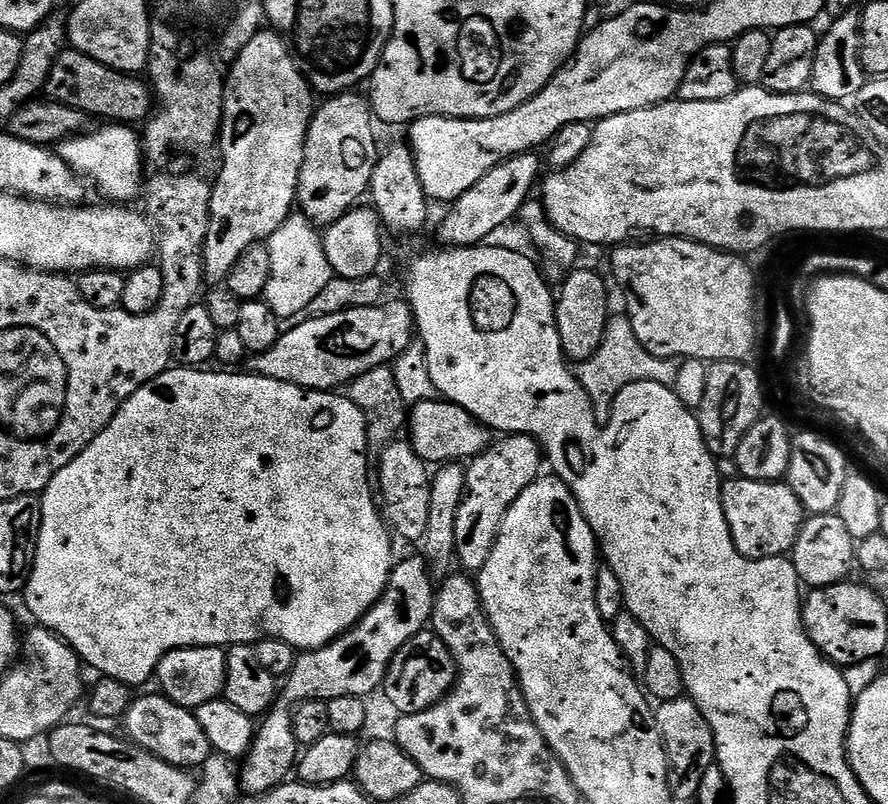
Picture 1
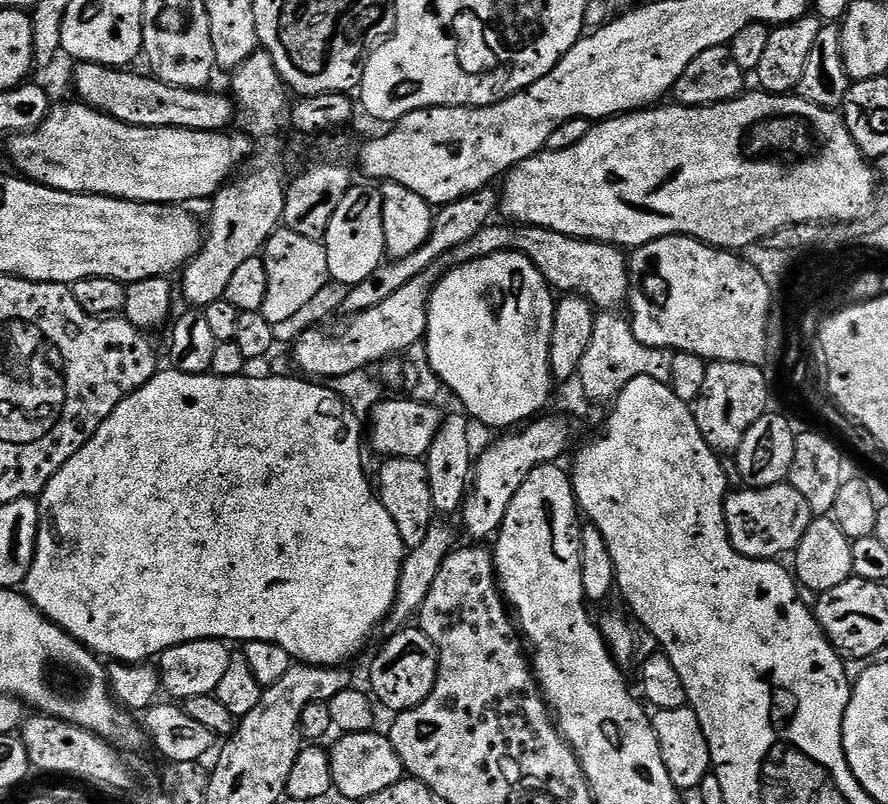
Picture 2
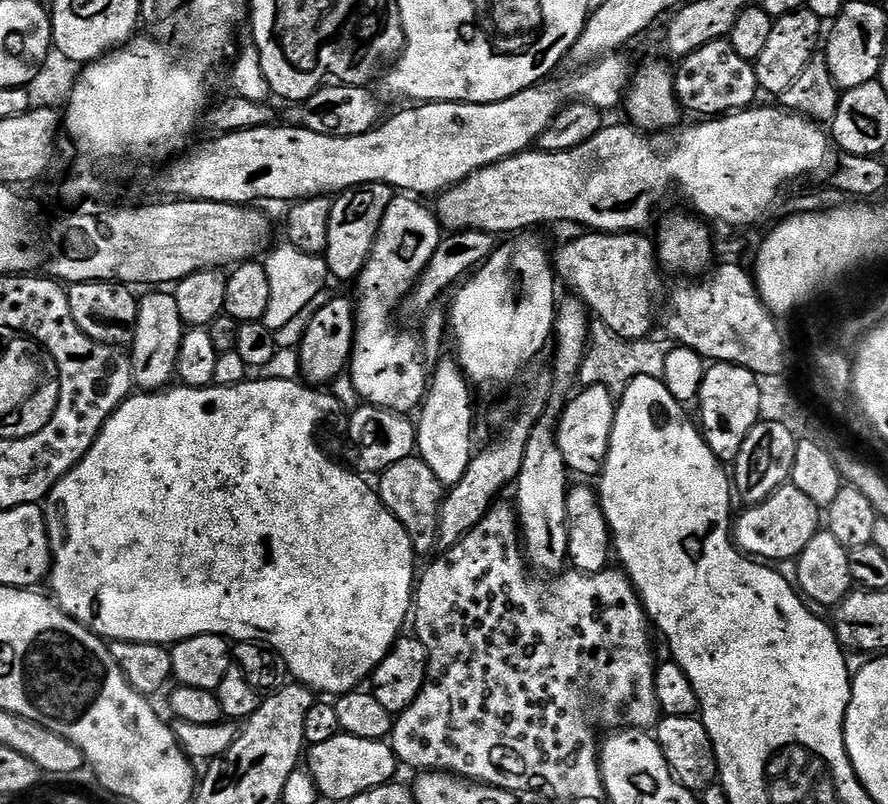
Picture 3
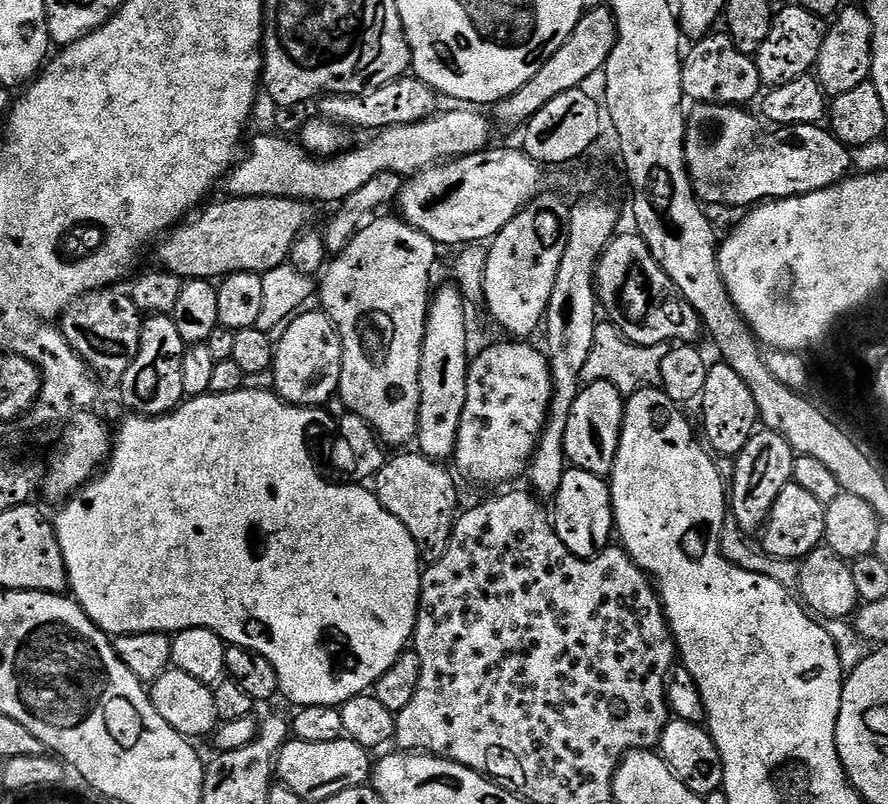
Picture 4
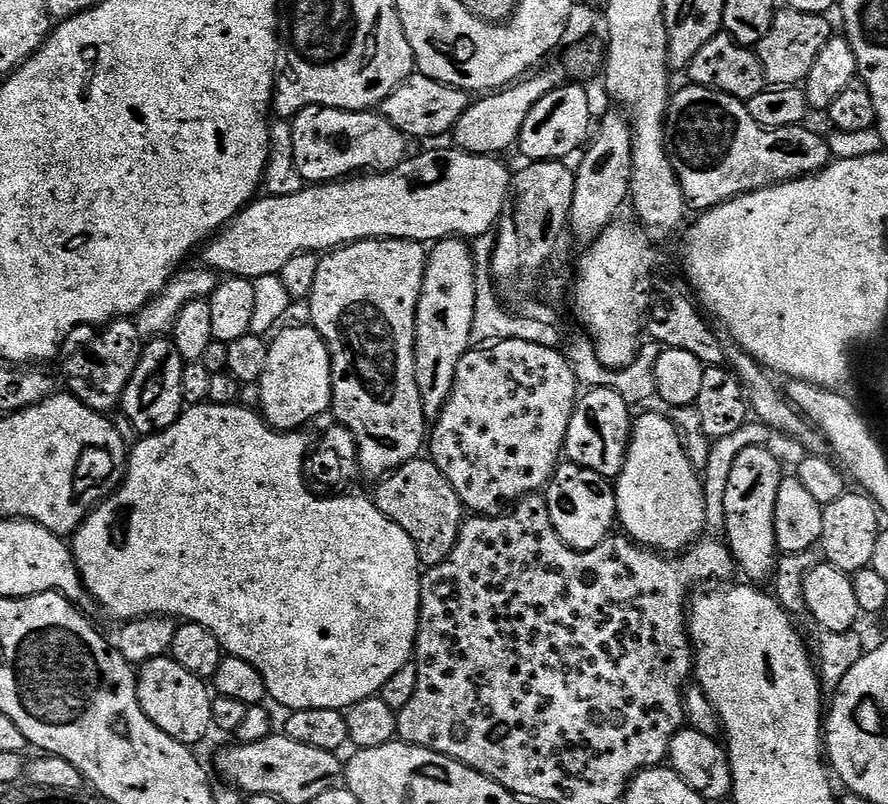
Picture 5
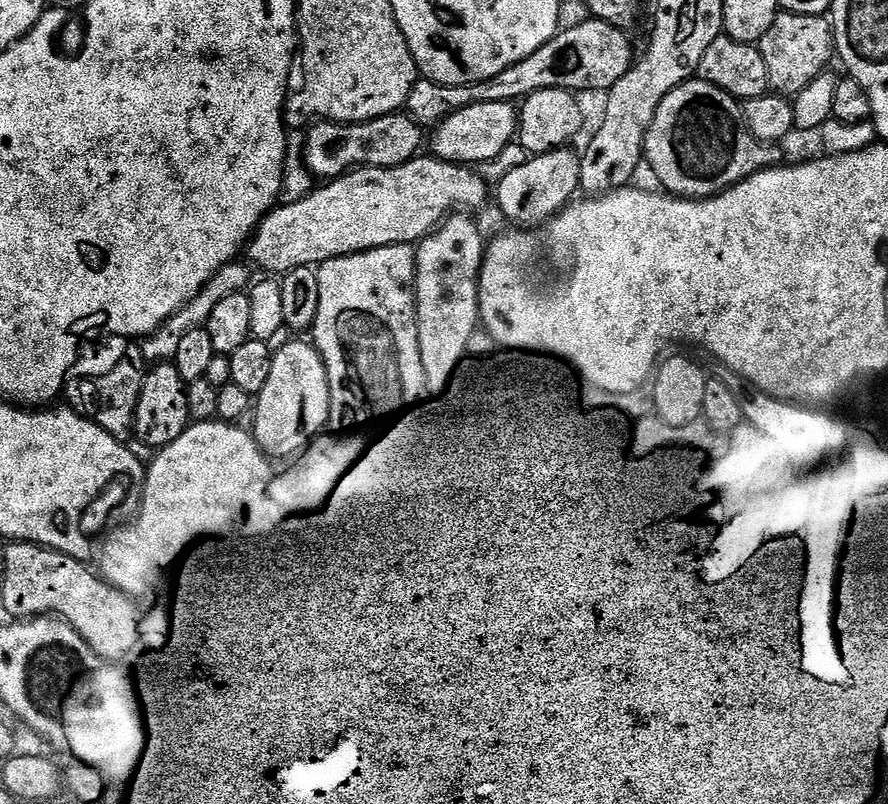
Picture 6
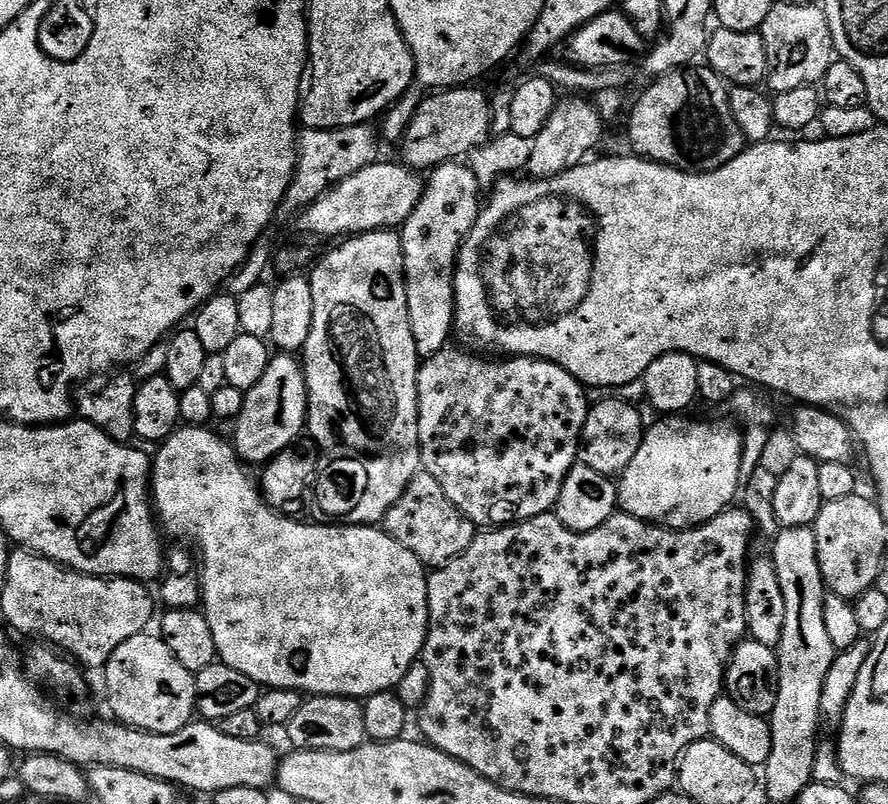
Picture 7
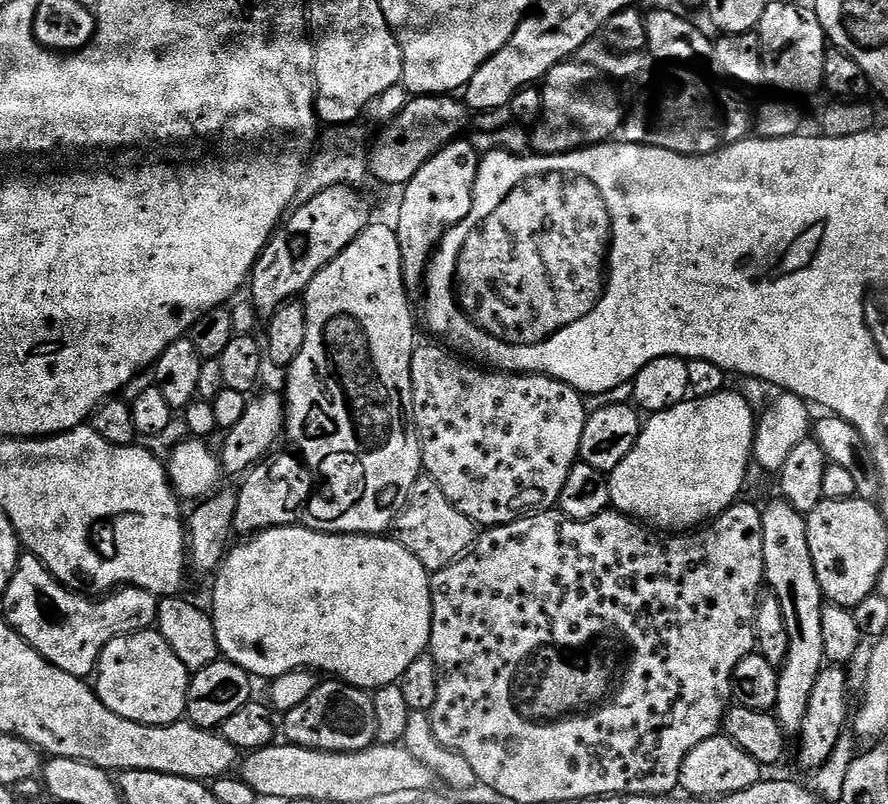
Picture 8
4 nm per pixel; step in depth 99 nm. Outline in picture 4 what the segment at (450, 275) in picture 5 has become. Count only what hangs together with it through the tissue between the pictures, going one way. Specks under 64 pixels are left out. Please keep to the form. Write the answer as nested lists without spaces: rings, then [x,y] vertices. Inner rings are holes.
[[[458,287],[435,289],[428,308],[424,345],[420,359],[420,409],[415,443],[422,455],[448,462],[458,442],[458,422],[466,410],[468,381],[468,313],[463,293]]]

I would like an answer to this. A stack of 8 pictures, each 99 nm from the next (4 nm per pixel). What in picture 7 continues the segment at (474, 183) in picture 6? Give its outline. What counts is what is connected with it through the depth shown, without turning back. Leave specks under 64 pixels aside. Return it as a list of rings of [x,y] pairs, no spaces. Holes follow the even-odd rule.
[[[377,162],[366,166],[366,170],[358,170],[358,174],[352,174],[342,182],[338,182],[322,198],[318,198],[307,210],[301,212],[298,217],[298,225],[308,236],[321,236],[324,240],[332,240],[335,236],[339,238],[351,238],[361,236],[364,232],[382,232],[385,230],[399,229],[414,214],[414,206],[424,193],[425,181],[420,180],[421,173],[413,170],[403,163],[383,164]]]

